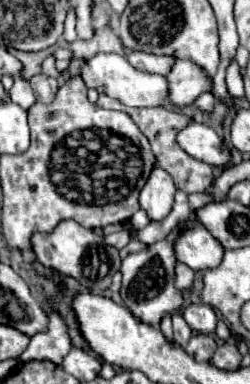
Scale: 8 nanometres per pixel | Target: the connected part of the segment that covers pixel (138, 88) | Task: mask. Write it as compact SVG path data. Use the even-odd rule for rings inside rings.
M96 54L88 60L82 68L82 78L86 80L88 88L96 88L102 94L108 94L120 100L126 106L144 106L144 108L158 108L168 104L168 80L158 74L148 74L130 66L126 56L118 54Z

